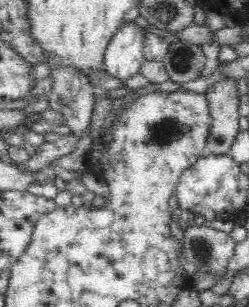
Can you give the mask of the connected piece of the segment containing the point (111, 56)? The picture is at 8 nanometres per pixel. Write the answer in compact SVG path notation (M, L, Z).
M127 21L117 29L104 54L104 69L109 73L109 76L119 78L121 82L139 74L141 65L146 61L143 54L143 43L147 30L136 25L133 21Z

